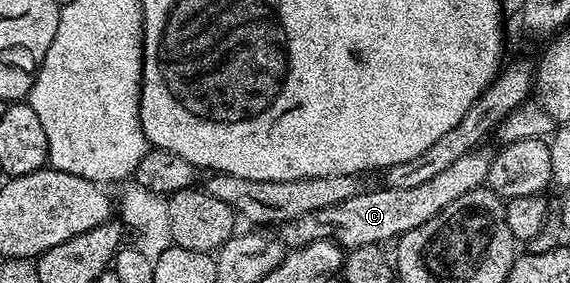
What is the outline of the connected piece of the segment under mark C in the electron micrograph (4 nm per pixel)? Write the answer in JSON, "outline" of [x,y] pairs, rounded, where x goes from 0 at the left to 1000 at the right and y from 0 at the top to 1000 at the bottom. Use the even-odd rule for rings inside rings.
{"outline":[[[842,523],[839,530],[819,534],[816,551],[805,555],[788,587],[775,597],[756,636],[740,640],[735,650],[707,650],[702,657],[674,657],[665,671],[639,671],[626,693],[614,696],[612,707],[602,710],[596,724],[579,728],[574,739],[563,739],[556,753],[542,753],[532,767],[516,770],[507,788],[495,795],[495,820],[489,820],[491,845],[511,876],[539,869],[546,855],[558,845],[579,845],[588,837],[591,859],[604,880],[619,873],[654,869],[679,859],[677,852],[698,841],[712,816],[737,802],[747,777],[756,774],[786,731],[795,707],[802,707],[804,693],[812,693],[816,678],[842,668],[854,640],[858,608],[858,580],[861,576],[860,534]]]}

